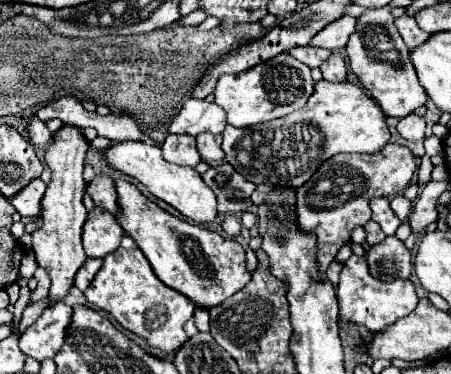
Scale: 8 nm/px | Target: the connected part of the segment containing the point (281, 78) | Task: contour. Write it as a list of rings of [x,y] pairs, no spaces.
[[[280,54],[246,72],[232,76],[222,74],[214,88],[214,96],[216,96],[214,102],[224,108],[228,124],[244,128],[274,118],[282,118],[288,116],[290,112],[300,110],[308,102],[312,92],[314,92],[314,80],[310,76],[310,68],[294,60],[290,54]]]

